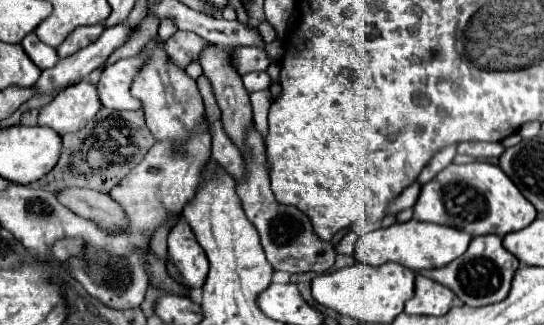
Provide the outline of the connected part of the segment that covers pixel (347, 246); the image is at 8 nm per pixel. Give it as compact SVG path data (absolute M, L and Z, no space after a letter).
M349 231L336 245L336 252L343 255L353 255L357 237L354 232Z

